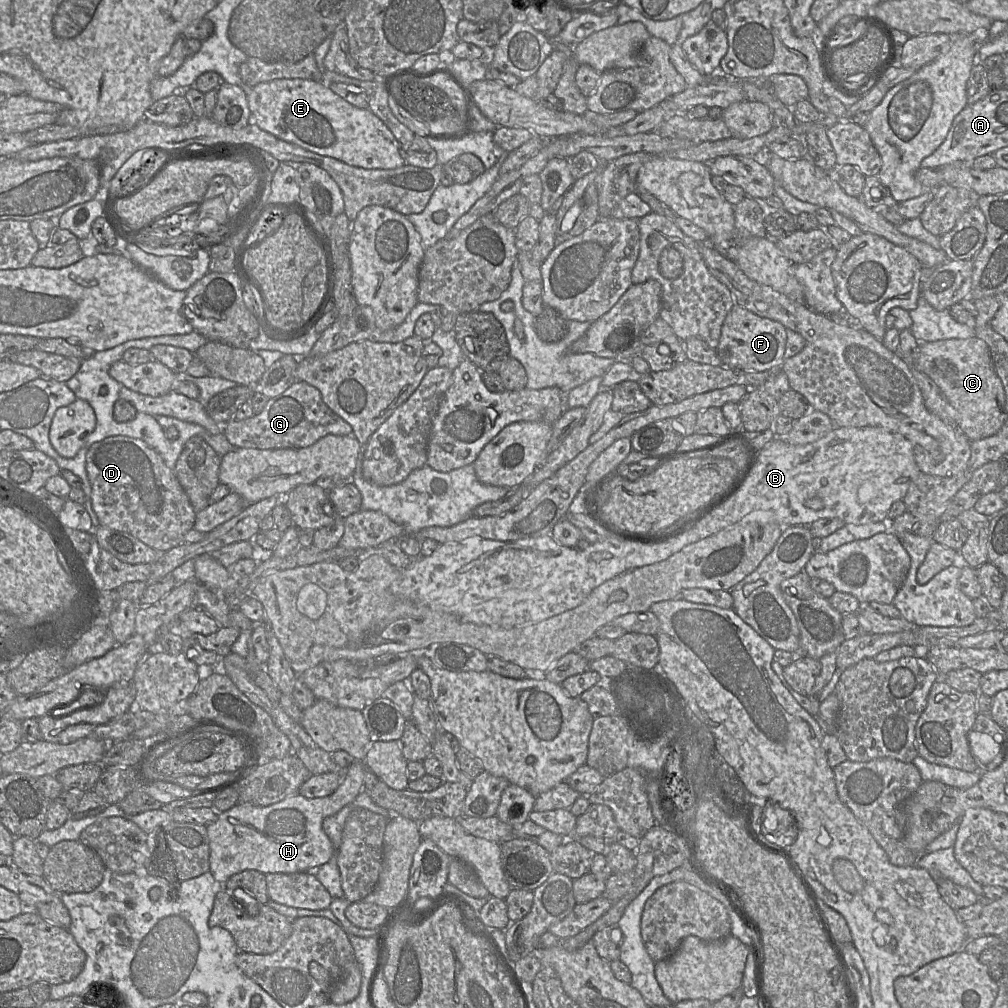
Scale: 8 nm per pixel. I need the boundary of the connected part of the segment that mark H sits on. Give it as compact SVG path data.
M354 760L343 771L340 786L330 795L308 799L296 793L269 806L238 802L229 810L219 813L216 821L206 826L210 848L209 871L214 879L223 885L231 876L244 870L256 870L263 874L295 873L308 871L327 863L333 855L333 845L323 829L323 821L353 803L363 791L364 772L365 761Z

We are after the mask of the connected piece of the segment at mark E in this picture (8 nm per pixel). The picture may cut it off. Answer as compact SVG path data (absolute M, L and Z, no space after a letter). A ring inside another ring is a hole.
M299 78L262 82L249 87L247 102L250 109L248 124L256 124L275 137L305 150L364 169L394 169L406 165L399 152L399 142L375 114L368 108L354 107L322 83Z

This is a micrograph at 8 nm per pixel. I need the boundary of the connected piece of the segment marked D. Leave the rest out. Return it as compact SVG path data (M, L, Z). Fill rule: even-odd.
M118 435L95 442L87 450L86 471L91 484L92 508L101 526L128 533L163 552L181 545L186 533L194 529L196 513L174 471L143 440Z

